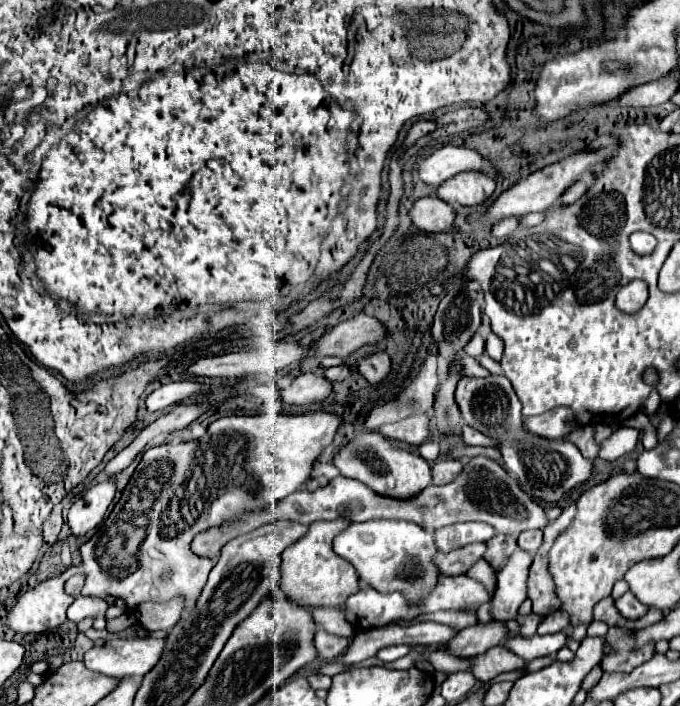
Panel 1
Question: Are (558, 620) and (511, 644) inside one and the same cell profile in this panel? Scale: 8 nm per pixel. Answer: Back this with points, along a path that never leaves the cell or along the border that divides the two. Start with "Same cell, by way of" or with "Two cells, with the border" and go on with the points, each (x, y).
Two cells, with the border (537, 633), (538, 635), (549, 635), (556, 634), (557, 632), (567, 632)

